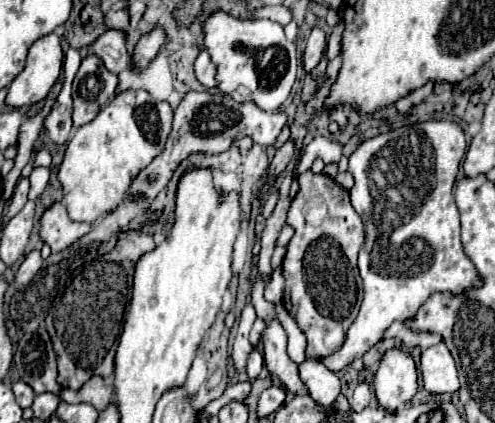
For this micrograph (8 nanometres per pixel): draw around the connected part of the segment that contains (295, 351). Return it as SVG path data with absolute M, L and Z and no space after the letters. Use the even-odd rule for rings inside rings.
M277 305L277 319L283 325L287 337L289 337L289 345L287 345L287 355L295 361L295 363L303 363L305 357L305 333L295 325L293 317L285 311L283 305Z

